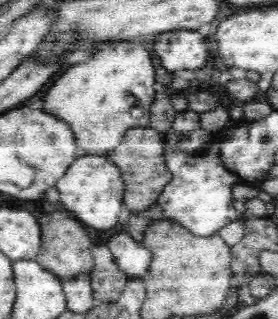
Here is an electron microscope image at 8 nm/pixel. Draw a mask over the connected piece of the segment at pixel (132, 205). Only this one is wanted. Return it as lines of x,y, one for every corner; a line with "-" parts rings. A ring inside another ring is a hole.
132,127
126,132
121,144
107,152
107,156
120,169
121,180
124,181
125,192
123,196
123,203
131,214
138,214
148,210
152,204
155,204
159,199
163,188
172,180
172,173
169,172
166,163
164,162
164,155
161,153
164,150
164,136
158,131
153,130
152,127

